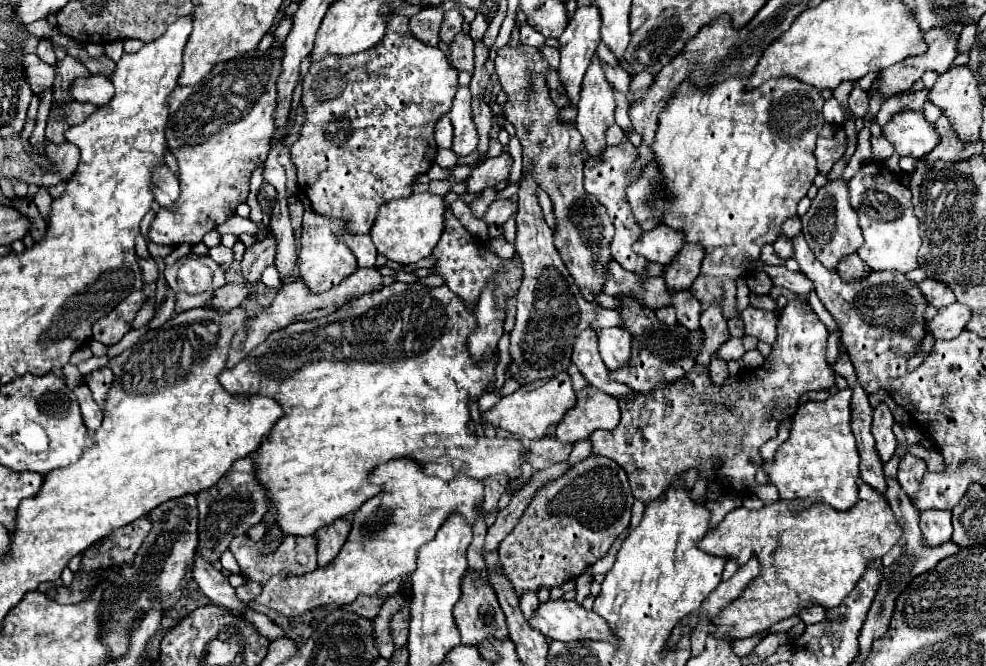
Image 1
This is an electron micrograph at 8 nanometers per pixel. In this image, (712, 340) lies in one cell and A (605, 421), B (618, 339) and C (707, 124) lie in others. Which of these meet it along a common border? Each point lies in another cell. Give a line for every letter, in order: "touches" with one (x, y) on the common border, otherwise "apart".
A: apart
B: apart
C: touches (718, 306)

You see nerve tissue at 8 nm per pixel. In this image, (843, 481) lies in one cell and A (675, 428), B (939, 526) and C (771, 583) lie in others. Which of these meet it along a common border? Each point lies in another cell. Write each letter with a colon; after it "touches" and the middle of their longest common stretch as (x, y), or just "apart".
A: touches (775, 488)
B: apart
C: touches (833, 507)

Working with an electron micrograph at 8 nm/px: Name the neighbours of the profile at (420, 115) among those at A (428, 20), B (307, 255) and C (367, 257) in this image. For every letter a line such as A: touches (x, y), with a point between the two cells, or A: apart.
A: touches (415, 37)
B: touches (330, 218)
C: touches (356, 234)

